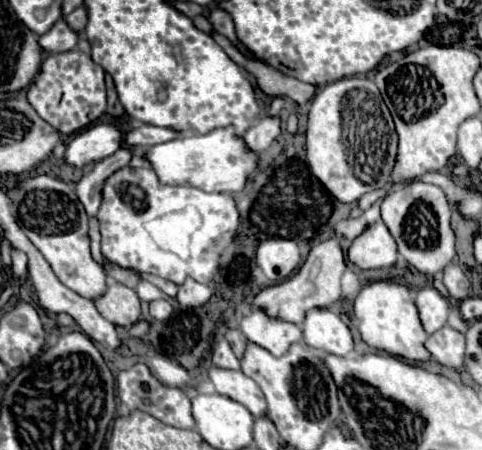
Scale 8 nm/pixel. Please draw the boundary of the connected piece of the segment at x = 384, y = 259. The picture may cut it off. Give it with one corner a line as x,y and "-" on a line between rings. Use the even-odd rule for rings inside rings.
377,221
353,241
347,257
361,269
393,267
397,263
397,243
387,225
383,221

